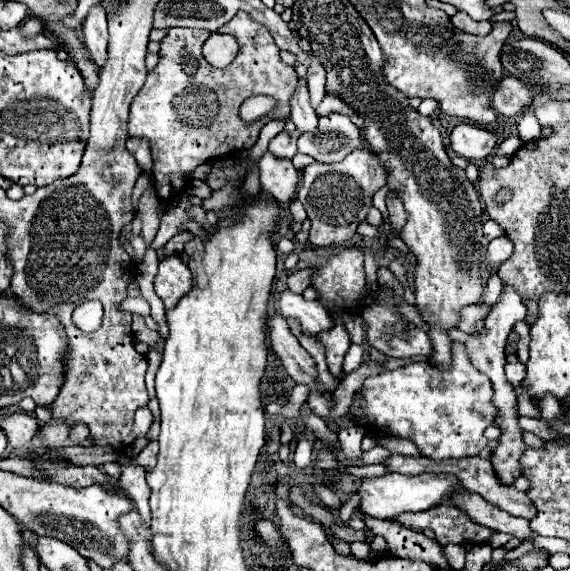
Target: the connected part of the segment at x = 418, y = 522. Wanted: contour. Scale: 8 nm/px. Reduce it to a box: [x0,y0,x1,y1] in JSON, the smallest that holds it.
[392,504,492,544]

